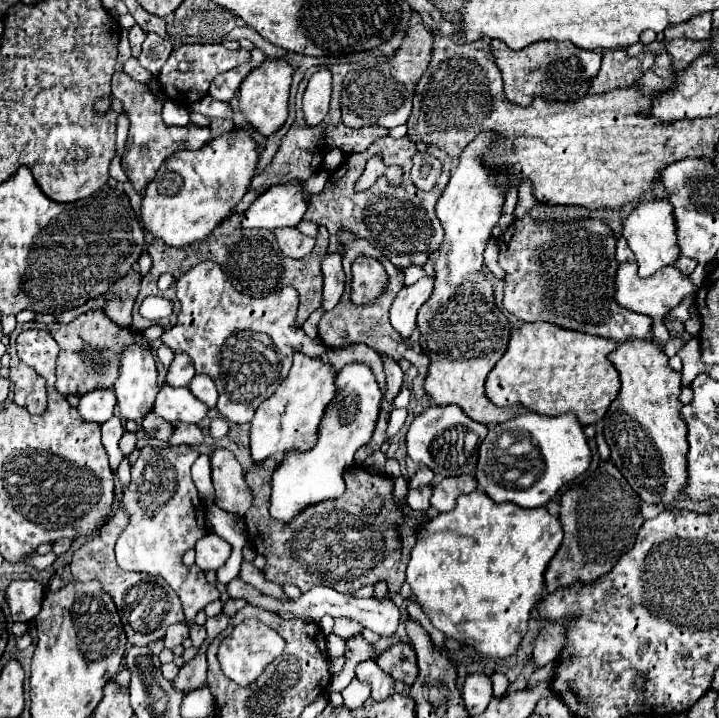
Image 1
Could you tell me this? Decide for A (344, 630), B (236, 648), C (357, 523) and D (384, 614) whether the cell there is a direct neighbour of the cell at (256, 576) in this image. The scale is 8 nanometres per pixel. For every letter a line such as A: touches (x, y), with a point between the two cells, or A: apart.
A: apart
B: apart
C: touches (270, 580)
D: touches (259, 589)

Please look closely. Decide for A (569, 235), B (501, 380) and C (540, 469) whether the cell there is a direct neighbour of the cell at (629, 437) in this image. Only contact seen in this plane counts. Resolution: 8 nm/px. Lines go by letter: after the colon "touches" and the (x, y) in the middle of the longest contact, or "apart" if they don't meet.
A: touches (634, 339)
B: touches (620, 382)
C: apart

